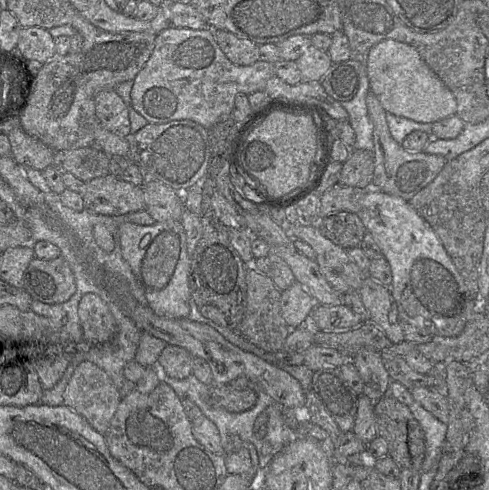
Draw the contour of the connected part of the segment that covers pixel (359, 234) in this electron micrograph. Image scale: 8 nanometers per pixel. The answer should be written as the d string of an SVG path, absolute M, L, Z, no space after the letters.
M334 212L318 222L321 233L343 249L360 247L367 230L356 213Z

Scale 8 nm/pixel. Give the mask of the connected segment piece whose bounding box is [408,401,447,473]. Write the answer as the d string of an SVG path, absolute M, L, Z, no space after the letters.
M416 401L408 407L425 436L426 450L420 472L435 471L436 473L446 437L447 424L441 422Z

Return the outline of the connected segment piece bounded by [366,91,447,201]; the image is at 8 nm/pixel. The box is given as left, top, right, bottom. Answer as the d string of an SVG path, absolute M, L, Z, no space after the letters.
M373 92L366 97L368 113L373 124L374 178L372 187L384 193L410 201L419 191L429 185L444 168L447 160L440 155L410 152L397 143L390 134L387 112Z

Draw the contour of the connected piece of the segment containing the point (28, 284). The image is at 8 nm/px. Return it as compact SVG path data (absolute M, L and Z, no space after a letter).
M59 256L43 260L33 258L23 276L23 289L32 301L59 304L75 292L75 280L67 261Z

